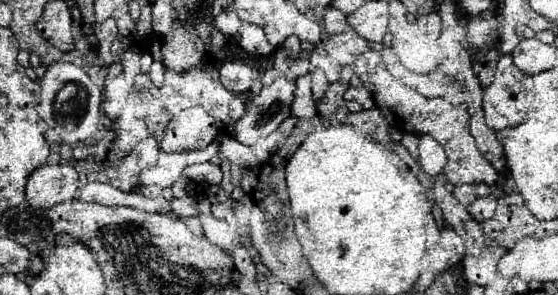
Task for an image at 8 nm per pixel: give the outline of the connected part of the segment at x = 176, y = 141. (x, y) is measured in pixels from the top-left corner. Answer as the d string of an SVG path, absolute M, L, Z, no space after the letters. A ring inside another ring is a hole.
M188 107L174 113L172 121L166 127L160 147L164 151L188 151L204 149L218 135L214 117L200 107Z

